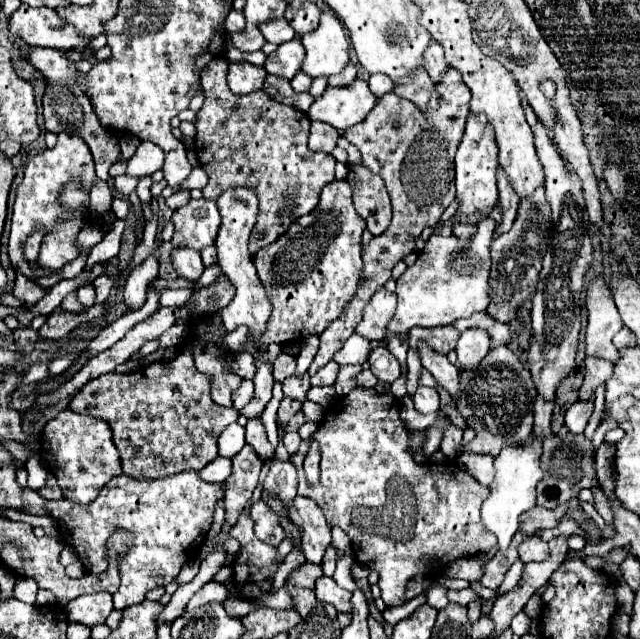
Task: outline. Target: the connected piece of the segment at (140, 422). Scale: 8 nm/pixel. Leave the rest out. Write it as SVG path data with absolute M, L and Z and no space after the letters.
M180 351L174 361L158 361L146 367L140 367L132 373L106 373L90 383L86 383L70 401L70 411L80 415L90 415L96 419L104 419L112 427L114 445L120 453L122 471L132 479L162 479L168 475L176 475L188 469L200 471L210 461L218 457L218 435L224 427L234 423L240 413L234 407L220 407L210 397L210 379L196 371L192 351Z

